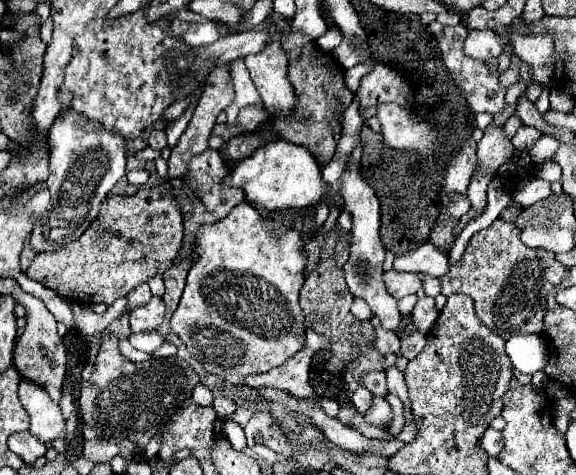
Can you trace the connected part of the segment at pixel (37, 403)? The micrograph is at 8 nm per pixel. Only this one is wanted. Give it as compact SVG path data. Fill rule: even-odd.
M22 379L18 389L20 401L30 413L30 431L40 437L44 443L54 441L64 431L64 417L60 407L48 397L46 389L36 385L34 381Z

